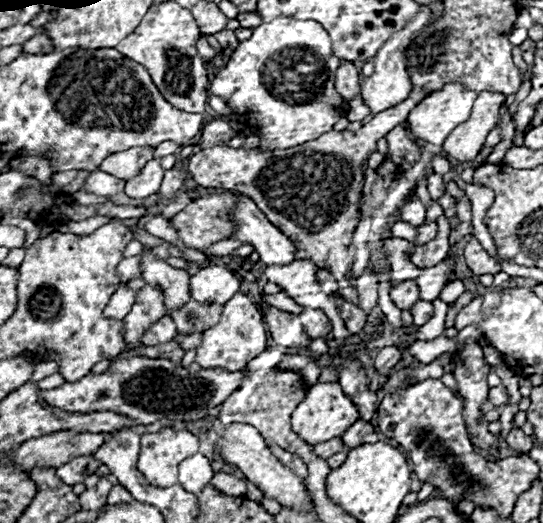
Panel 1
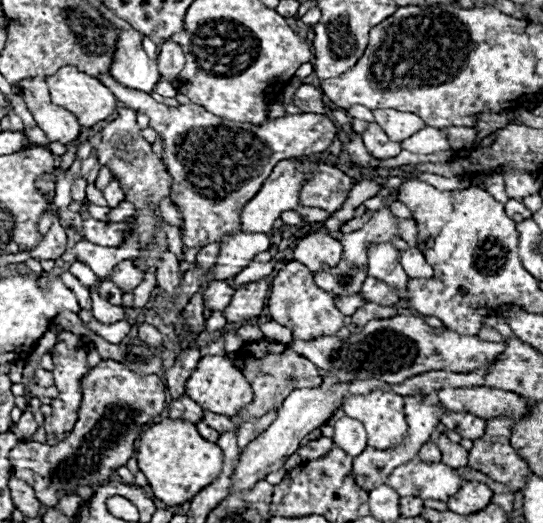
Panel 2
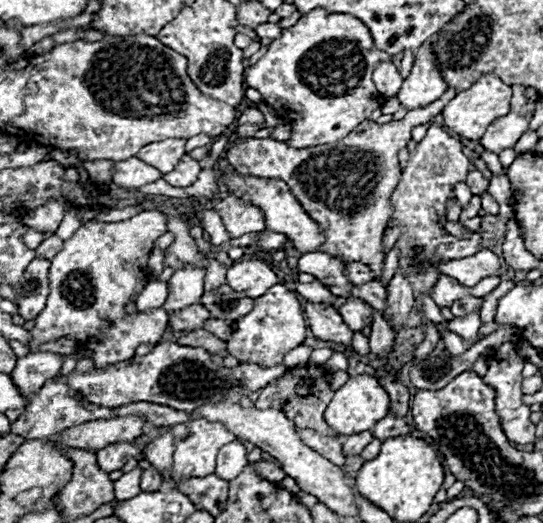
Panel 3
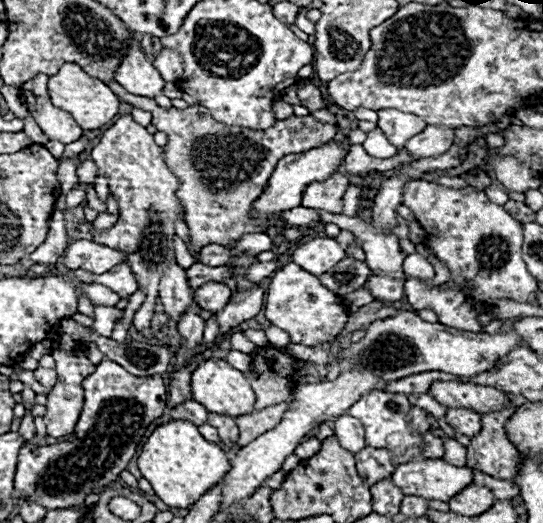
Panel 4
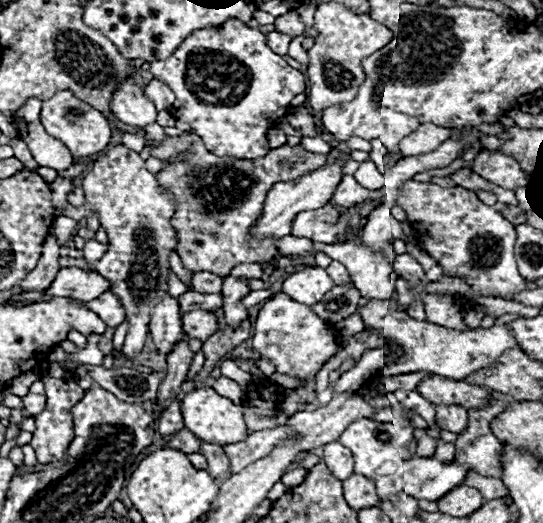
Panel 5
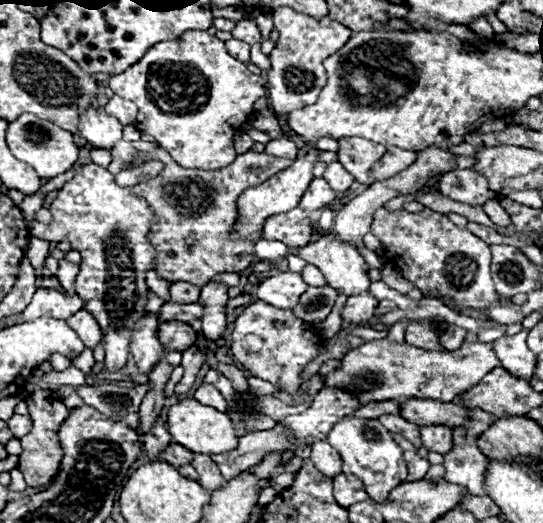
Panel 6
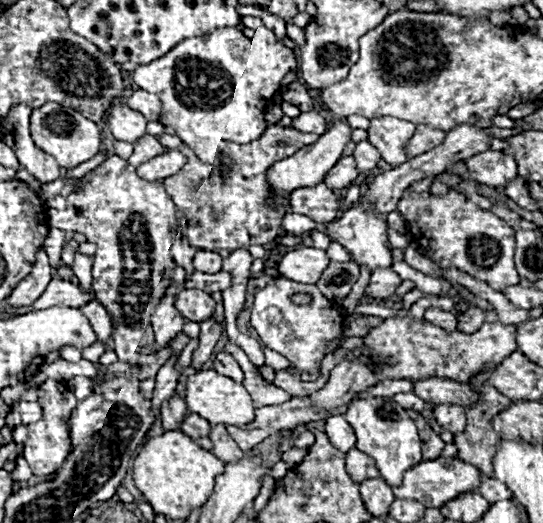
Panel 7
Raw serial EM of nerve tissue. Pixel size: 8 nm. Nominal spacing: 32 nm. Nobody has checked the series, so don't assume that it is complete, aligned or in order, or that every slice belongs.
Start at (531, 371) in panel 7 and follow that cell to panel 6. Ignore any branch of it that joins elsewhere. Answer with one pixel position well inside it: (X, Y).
(507, 397)

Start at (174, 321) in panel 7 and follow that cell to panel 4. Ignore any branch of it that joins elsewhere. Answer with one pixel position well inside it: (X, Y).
(174, 291)

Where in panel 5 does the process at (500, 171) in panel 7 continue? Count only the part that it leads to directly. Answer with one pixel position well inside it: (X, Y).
(504, 171)

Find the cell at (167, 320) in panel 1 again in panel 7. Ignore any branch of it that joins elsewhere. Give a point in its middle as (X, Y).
(383, 283)

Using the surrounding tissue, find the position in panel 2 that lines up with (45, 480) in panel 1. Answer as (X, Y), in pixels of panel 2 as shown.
(500, 434)

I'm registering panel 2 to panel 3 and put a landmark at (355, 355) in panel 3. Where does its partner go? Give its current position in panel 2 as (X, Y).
(219, 337)

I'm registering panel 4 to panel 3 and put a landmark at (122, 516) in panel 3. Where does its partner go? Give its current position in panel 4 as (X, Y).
(461, 483)

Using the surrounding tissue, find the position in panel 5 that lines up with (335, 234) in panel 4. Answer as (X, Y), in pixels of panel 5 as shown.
(325, 263)

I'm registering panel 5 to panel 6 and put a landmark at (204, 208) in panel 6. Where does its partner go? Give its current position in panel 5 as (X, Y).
(235, 200)

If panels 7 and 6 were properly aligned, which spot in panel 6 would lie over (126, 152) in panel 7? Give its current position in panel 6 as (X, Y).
(105, 160)

